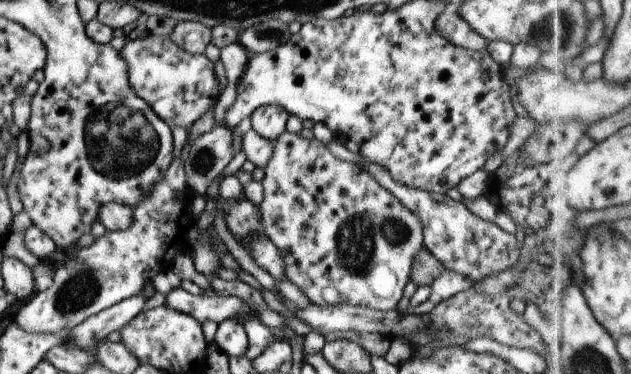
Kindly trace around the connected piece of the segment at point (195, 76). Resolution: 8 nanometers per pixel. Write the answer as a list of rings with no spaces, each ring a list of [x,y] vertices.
[[[148,35],[133,39],[120,51],[128,65],[131,89],[145,100],[149,107],[171,130],[179,127],[190,130],[194,123],[216,106],[219,78],[214,64],[205,54],[188,54],[178,48],[168,37]]]

